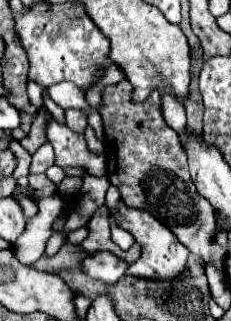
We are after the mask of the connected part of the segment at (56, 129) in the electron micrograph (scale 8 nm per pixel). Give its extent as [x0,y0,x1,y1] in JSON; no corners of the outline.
[48,121,106,175]

